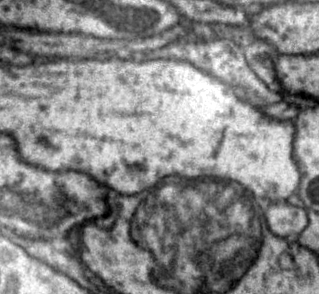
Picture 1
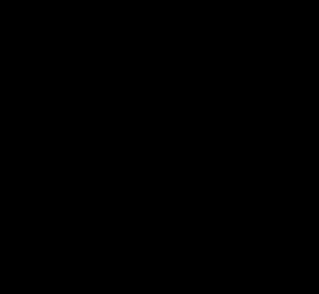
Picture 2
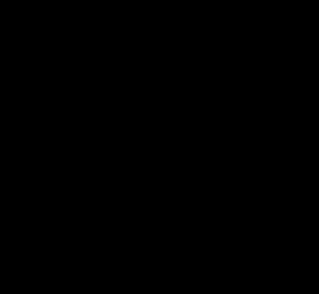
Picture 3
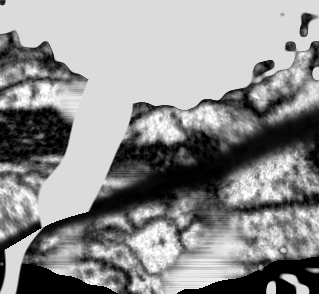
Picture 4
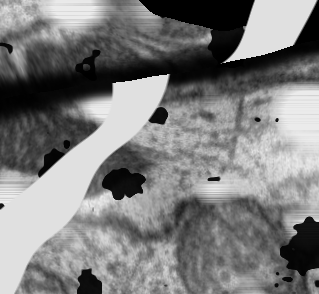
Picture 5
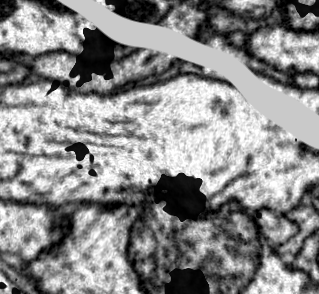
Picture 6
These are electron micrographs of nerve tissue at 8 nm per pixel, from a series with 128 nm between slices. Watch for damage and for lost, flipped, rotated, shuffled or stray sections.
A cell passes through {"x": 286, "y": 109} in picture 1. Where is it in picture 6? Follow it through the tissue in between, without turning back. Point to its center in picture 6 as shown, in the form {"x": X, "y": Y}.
{"x": 308, "y": 80}

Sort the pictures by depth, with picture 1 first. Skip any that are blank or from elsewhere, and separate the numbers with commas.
1, 6, 5, 4

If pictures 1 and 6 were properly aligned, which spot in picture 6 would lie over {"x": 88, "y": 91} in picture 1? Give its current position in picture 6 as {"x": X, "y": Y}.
{"x": 74, "y": 117}

